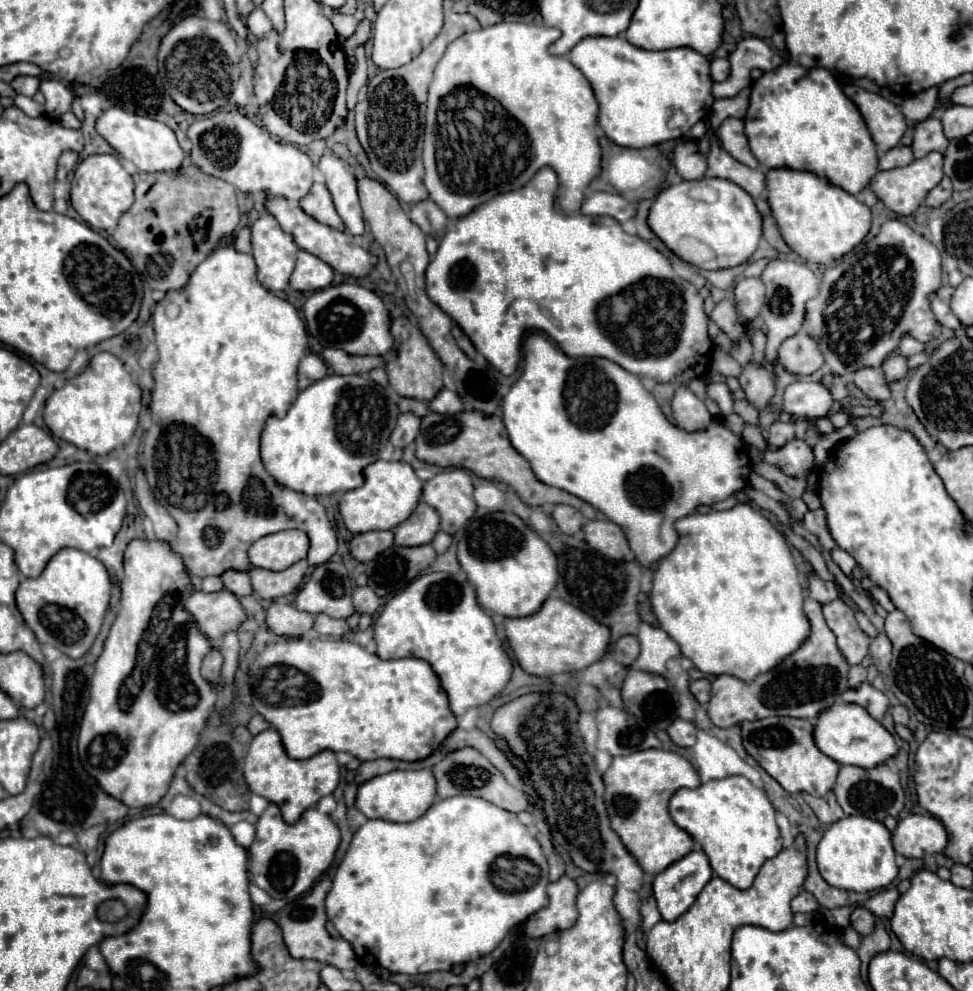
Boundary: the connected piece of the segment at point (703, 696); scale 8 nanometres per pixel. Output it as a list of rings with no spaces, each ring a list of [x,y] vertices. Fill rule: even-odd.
[[[698,679],[690,683],[690,691],[696,697],[700,705],[706,705],[710,701],[710,681],[708,679]]]

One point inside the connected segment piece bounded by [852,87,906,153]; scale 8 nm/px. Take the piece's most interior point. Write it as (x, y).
(886, 124)

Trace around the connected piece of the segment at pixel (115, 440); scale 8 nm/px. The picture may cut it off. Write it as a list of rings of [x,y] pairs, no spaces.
[[[96,353],[88,367],[56,389],[44,407],[44,423],[52,435],[86,449],[94,455],[108,455],[132,439],[140,413],[140,387],[132,381],[122,361],[112,353]]]

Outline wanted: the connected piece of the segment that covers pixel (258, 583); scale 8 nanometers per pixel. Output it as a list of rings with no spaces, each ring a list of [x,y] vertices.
[[[300,559],[284,571],[268,571],[268,569],[250,569],[252,589],[260,599],[276,599],[292,593],[304,579],[308,571],[308,561]]]

